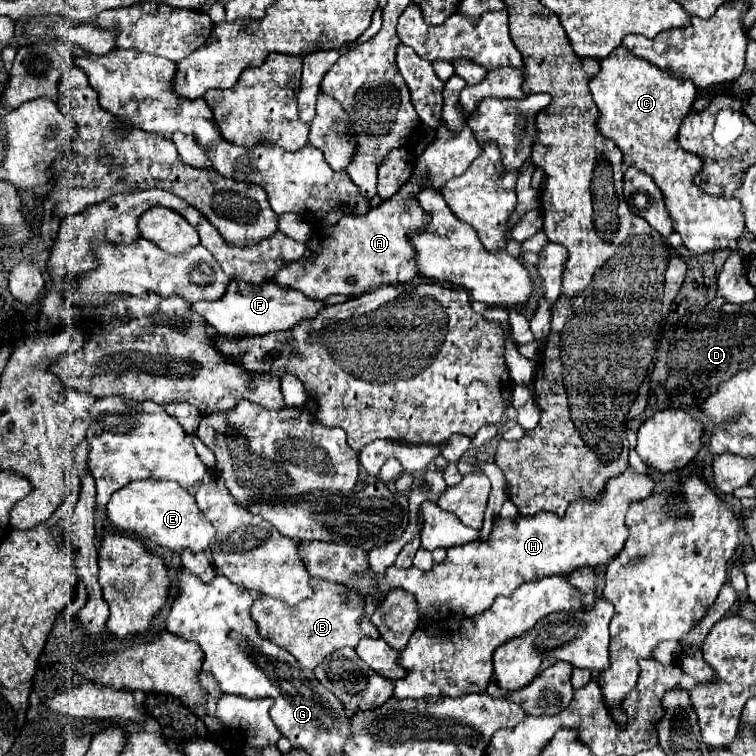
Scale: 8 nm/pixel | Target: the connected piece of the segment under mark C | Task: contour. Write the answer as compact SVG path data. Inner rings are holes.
M618 46L608 58L600 62L598 74L590 80L590 92L600 110L596 122L598 132L610 138L624 154L628 166L644 170L664 194L666 208L674 220L674 230L682 236L684 244L692 252L712 252L726 248L744 230L742 204L736 198L714 198L704 194L694 182L694 174L700 172L702 160L680 148L676 136L680 120L690 112L698 88L690 80L678 80L662 72L654 64L630 56L626 48Z

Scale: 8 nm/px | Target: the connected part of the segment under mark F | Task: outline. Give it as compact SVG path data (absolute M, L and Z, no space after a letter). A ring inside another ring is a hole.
M232 280L226 288L226 294L220 300L192 304L190 310L200 314L206 320L206 324L212 326L218 334L240 338L240 336L268 334L272 330L288 330L304 318L314 318L322 306L324 306L322 302L310 300L294 288L278 286L272 280L264 284L244 284L244 282Z

